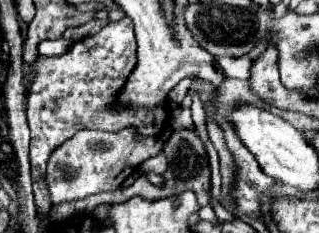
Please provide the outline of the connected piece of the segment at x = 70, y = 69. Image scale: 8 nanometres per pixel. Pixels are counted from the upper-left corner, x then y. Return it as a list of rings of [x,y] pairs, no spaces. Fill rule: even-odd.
[[[123,17],[117,23],[109,23],[97,35],[85,37],[73,47],[57,57],[39,55],[31,65],[29,79],[29,101],[27,101],[27,119],[31,125],[31,179],[33,193],[37,197],[39,211],[47,217],[51,209],[49,191],[45,185],[45,165],[51,151],[67,141],[79,129],[101,129],[115,131],[123,129],[123,125],[135,125],[143,135],[161,135],[169,123],[167,105],[159,105],[157,109],[143,107],[127,107],[125,111],[115,111],[115,93],[123,87],[127,75],[135,67],[135,33],[129,17]]]

